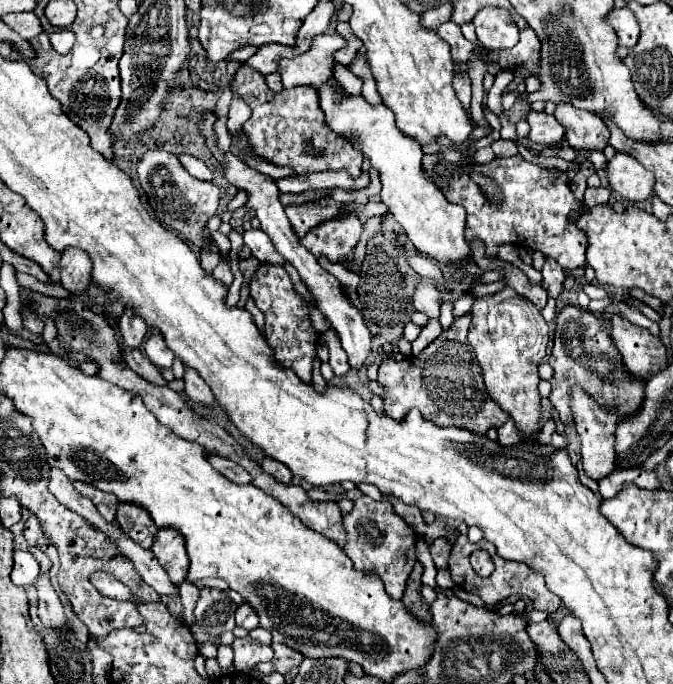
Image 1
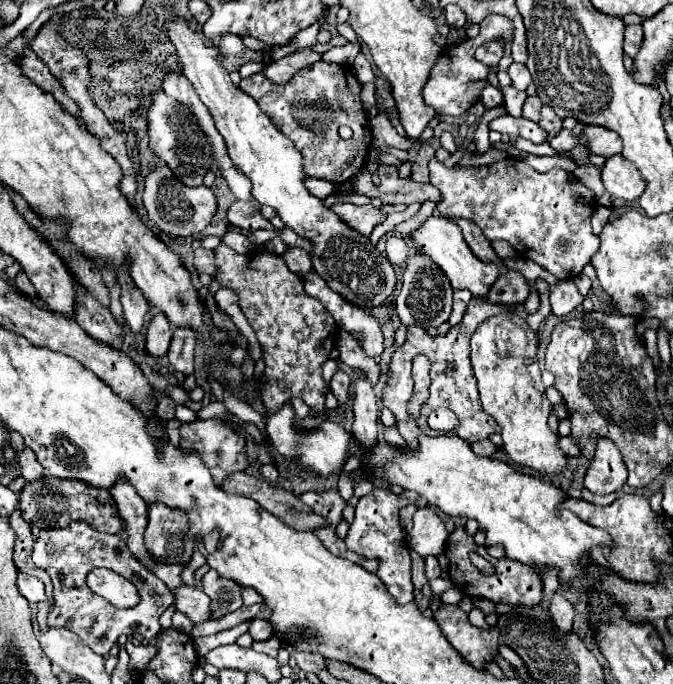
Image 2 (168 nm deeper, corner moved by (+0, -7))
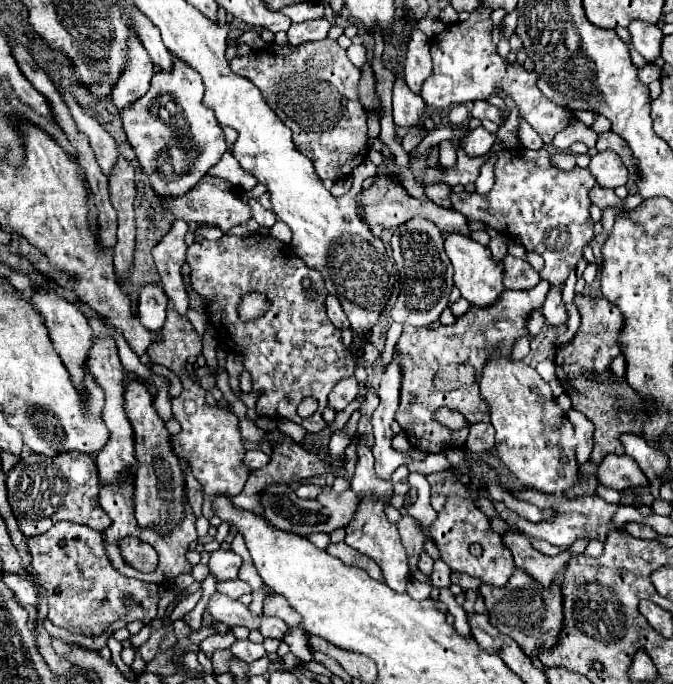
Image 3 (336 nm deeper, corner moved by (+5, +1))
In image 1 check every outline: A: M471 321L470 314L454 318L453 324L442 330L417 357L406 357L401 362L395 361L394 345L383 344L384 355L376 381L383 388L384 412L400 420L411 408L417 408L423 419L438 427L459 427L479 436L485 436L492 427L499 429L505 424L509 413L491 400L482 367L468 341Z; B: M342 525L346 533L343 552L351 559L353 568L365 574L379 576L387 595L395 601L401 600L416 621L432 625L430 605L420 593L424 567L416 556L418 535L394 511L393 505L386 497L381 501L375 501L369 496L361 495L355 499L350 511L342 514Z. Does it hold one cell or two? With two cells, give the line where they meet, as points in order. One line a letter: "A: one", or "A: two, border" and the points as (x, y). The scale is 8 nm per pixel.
A: one
B: two, border (417, 560), (408, 575), (400, 599)

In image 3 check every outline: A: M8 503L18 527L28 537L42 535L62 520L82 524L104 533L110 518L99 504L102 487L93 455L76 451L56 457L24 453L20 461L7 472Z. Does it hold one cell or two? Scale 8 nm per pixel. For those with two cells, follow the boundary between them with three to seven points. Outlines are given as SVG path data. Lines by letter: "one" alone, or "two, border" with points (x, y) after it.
A: one

